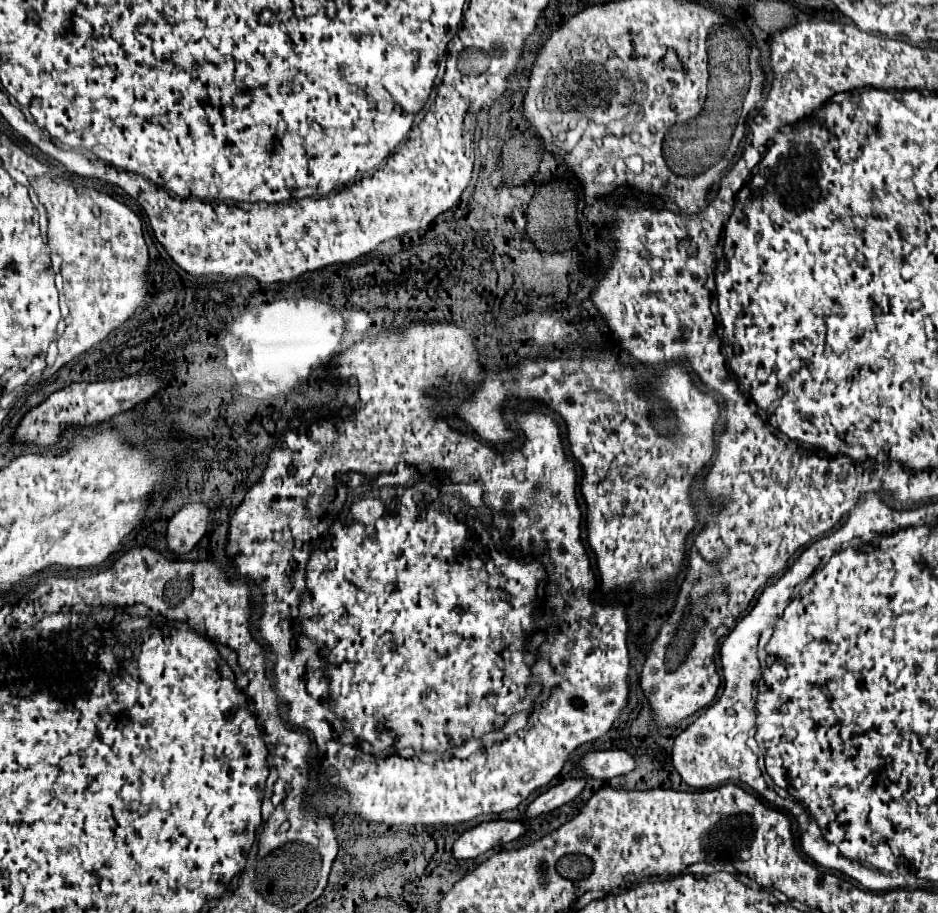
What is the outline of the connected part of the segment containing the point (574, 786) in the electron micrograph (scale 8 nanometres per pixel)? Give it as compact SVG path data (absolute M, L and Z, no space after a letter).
M568 779L568 781L562 781L554 787L550 787L548 791L540 793L524 811L522 817L526 819L532 819L532 817L538 817L542 813L548 813L552 809L558 809L562 805L566 805L568 801L576 799L576 795L584 789L586 781L584 779Z

